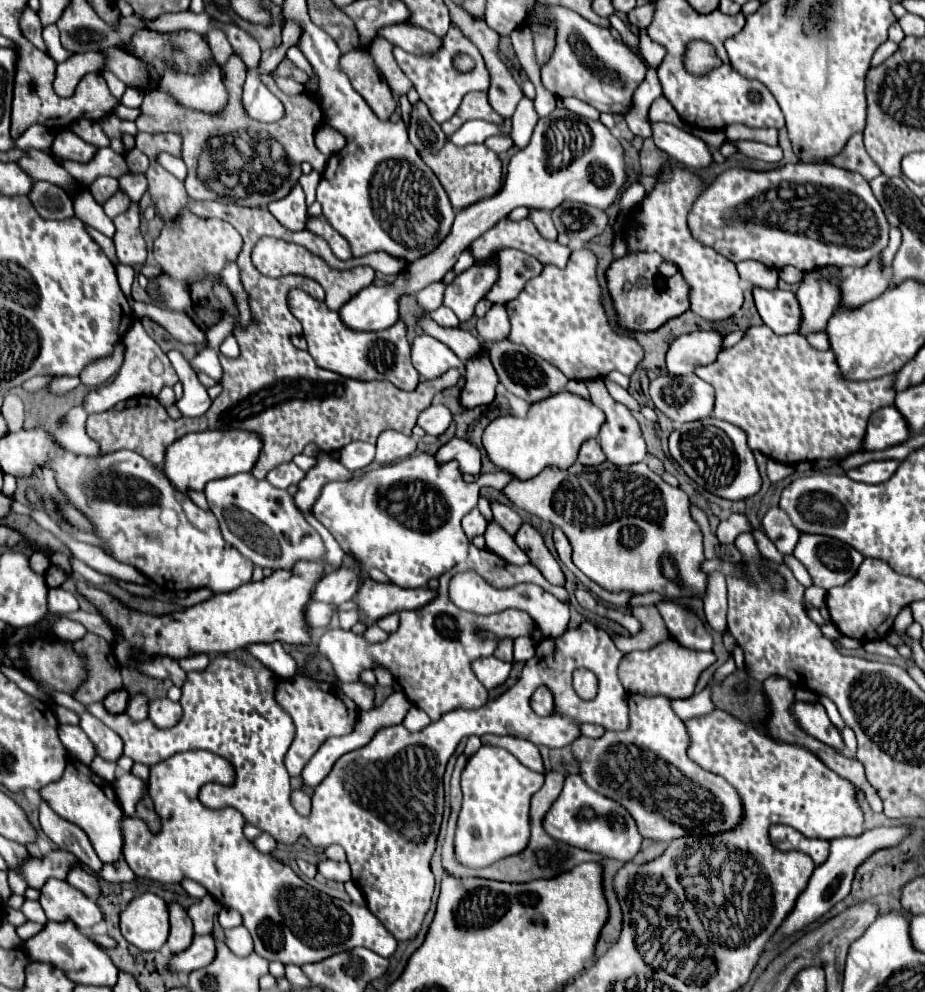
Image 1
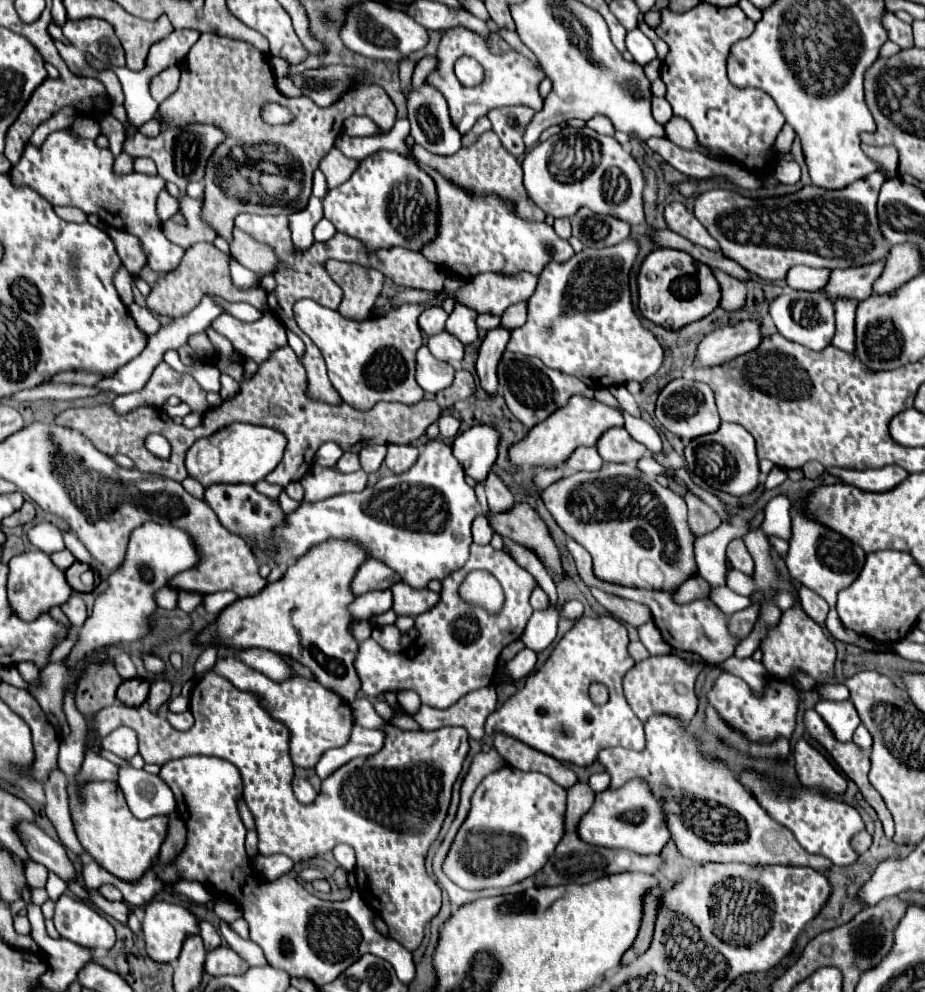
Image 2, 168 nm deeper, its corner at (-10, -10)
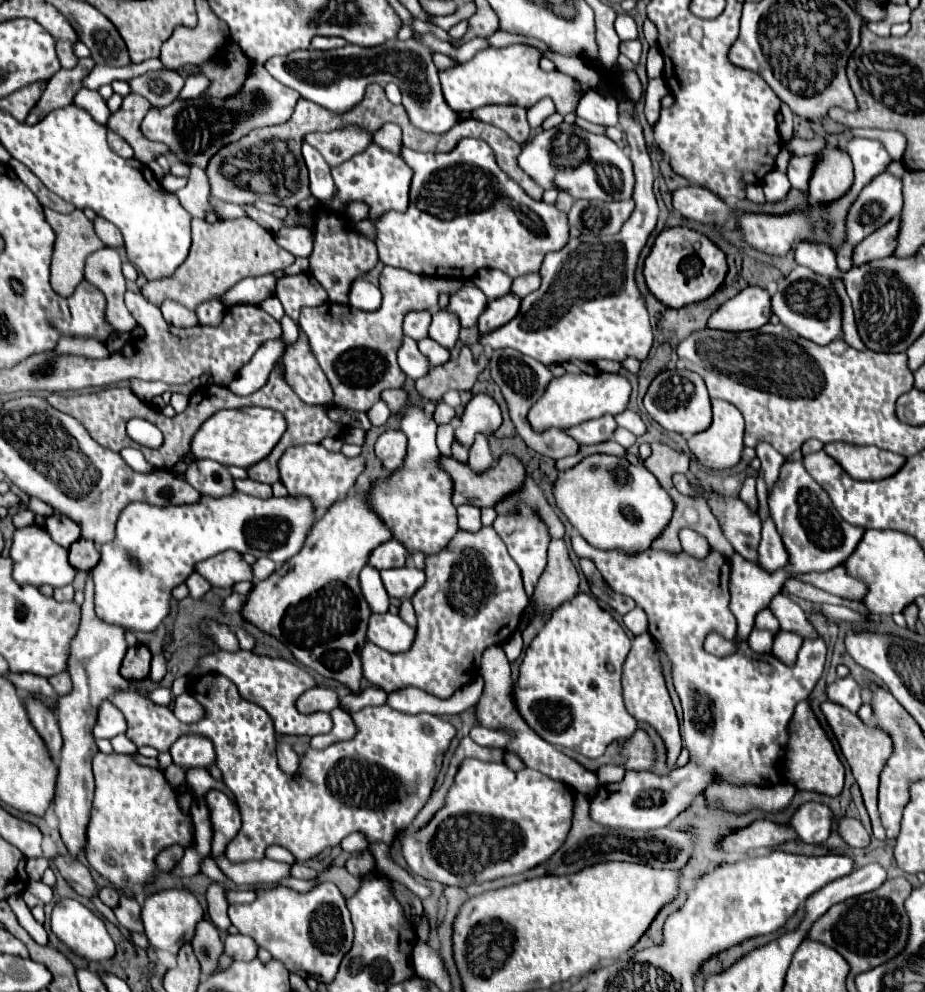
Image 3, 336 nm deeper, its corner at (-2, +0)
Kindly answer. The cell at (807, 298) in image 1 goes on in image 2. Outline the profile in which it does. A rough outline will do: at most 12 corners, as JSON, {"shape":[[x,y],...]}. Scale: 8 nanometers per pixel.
{"shape":[[884,260],[832,270],[826,294],[866,300]]}

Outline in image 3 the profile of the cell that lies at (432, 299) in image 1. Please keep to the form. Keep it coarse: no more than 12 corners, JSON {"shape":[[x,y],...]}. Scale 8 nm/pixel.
{"shape":[[406,314],[404,334],[414,340],[428,336],[432,314]]}

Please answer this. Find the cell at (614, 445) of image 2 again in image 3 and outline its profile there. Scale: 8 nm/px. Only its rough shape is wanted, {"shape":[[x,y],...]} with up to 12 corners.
{"shape":[[606,414],[566,430],[578,444],[608,442],[618,424]]}

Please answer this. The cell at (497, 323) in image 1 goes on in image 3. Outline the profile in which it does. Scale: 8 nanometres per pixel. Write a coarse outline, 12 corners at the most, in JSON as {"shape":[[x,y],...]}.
{"shape":[[524,274],[514,278],[510,292],[526,298],[538,290],[540,274]]}

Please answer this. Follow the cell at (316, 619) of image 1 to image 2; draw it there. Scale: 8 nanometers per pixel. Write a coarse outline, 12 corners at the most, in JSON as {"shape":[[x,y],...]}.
{"shape":[[370,590],[350,604],[356,620],[372,620],[392,608],[390,590]]}

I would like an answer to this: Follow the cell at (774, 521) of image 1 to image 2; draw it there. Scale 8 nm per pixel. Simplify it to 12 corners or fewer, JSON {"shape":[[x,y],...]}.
{"shape":[[774,496],[766,508],[762,530],[790,538],[790,500]]}

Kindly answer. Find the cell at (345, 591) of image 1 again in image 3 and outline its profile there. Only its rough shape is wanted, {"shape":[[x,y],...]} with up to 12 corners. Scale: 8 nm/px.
{"shape":[[388,540],[374,548],[368,566],[402,568],[406,548]]}

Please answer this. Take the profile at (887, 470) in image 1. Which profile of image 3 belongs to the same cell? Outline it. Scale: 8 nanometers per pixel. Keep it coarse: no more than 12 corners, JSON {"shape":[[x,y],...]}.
{"shape":[[830,442],[824,452],[856,480],[896,474],[906,458],[876,446]]}

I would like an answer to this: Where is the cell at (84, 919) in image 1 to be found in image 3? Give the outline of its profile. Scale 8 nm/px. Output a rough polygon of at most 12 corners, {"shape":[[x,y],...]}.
{"shape":[[74,898],[54,904],[52,932],[76,954],[114,956],[104,922]]}

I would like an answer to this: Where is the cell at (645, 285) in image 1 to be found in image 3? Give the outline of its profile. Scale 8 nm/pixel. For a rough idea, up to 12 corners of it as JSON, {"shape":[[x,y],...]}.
{"shape":[[666,228],[644,260],[648,290],[682,308],[712,296],[724,254]]}

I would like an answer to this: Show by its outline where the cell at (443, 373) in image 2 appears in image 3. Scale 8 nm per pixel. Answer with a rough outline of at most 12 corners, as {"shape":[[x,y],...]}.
{"shape":[[414,338],[402,340],[398,364],[412,380],[432,368]]}

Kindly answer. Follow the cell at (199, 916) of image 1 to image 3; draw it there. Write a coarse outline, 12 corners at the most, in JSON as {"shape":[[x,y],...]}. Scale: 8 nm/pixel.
{"shape":[[198,922],[192,948],[210,976],[222,954],[216,926]]}

